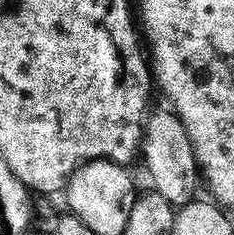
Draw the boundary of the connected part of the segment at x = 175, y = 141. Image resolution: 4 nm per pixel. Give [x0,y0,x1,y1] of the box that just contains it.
[144,110,200,208]

